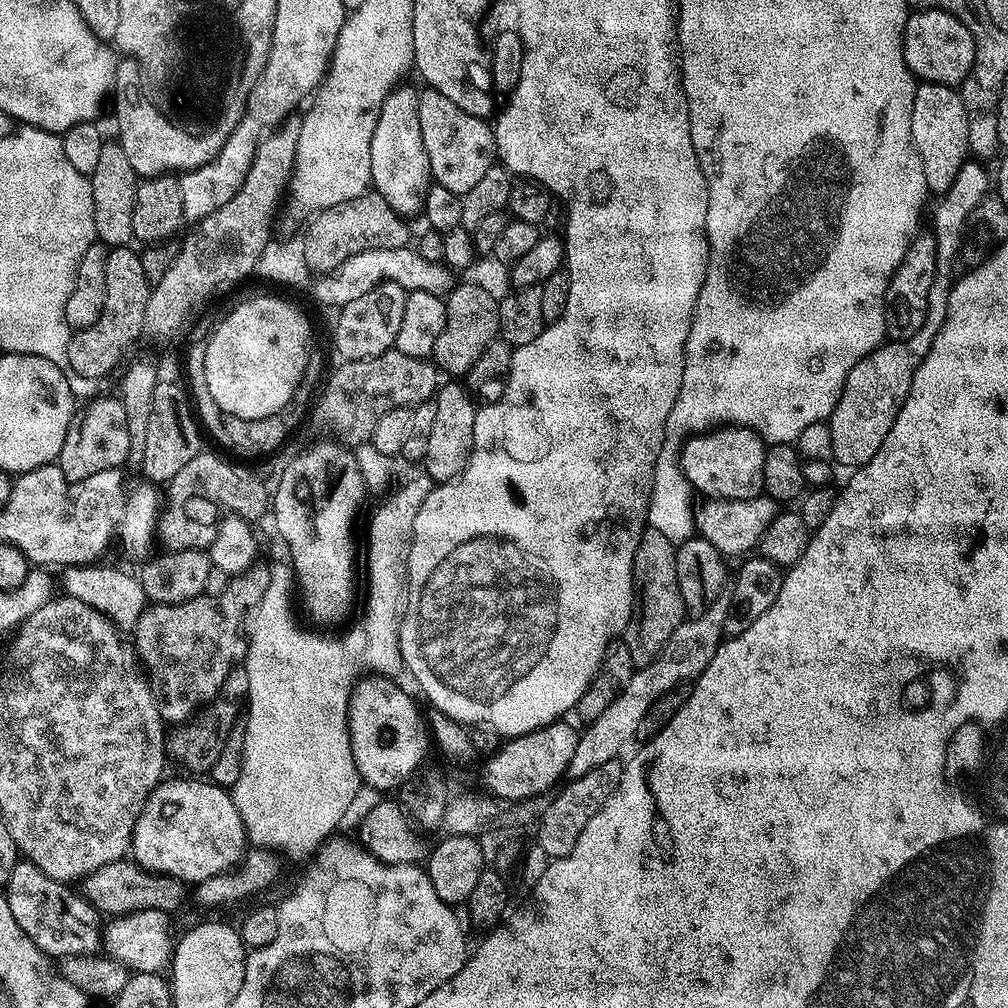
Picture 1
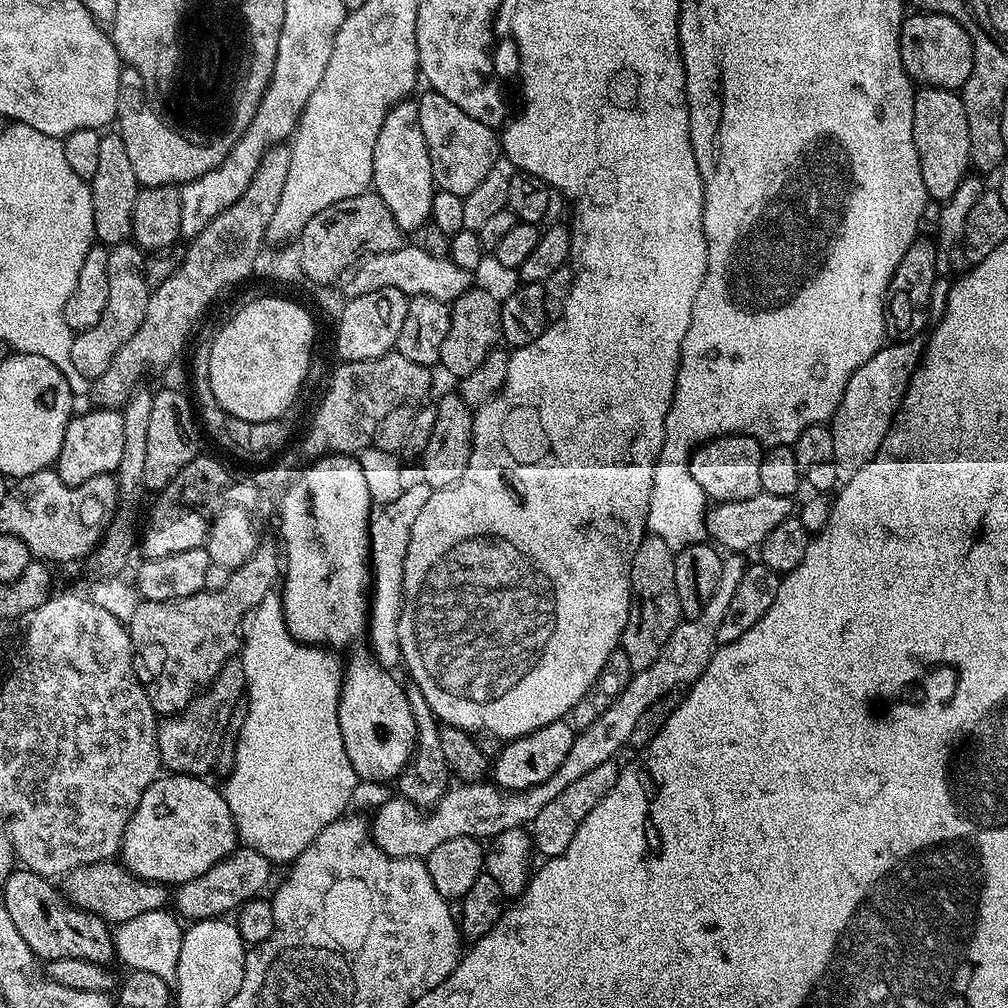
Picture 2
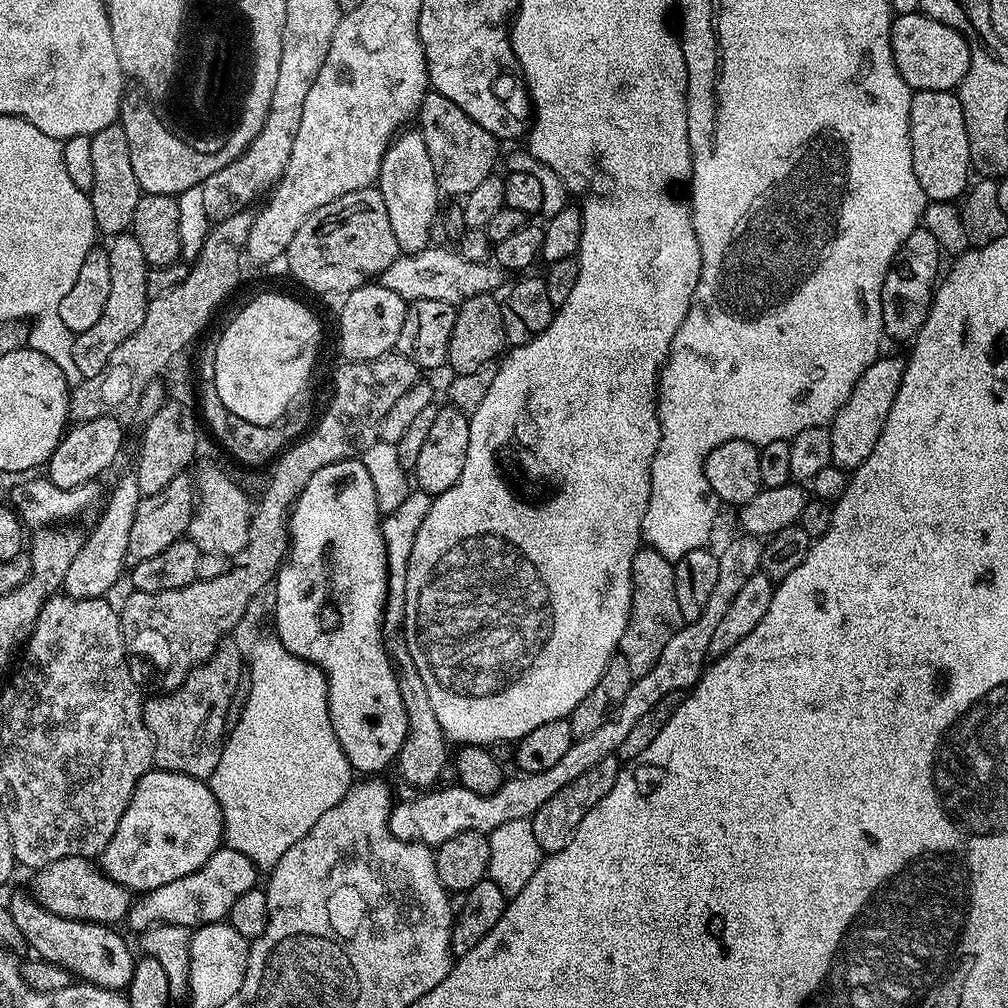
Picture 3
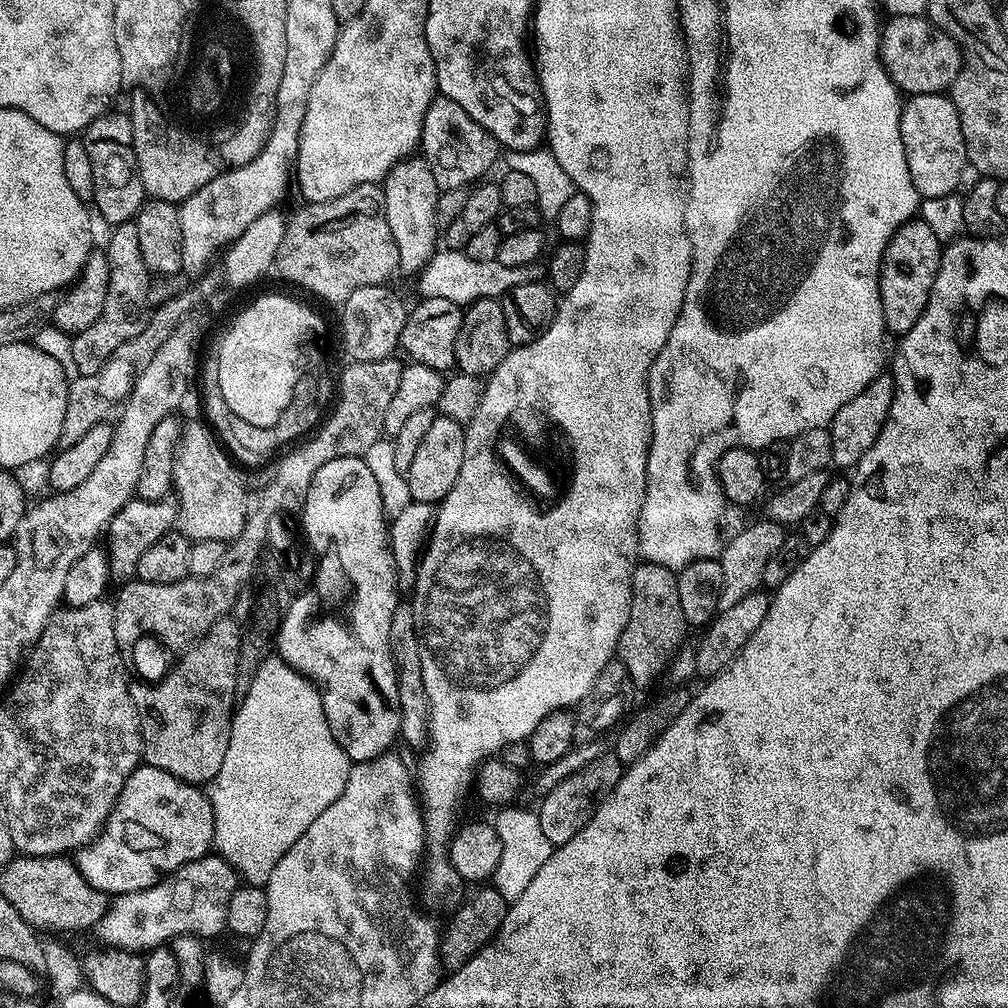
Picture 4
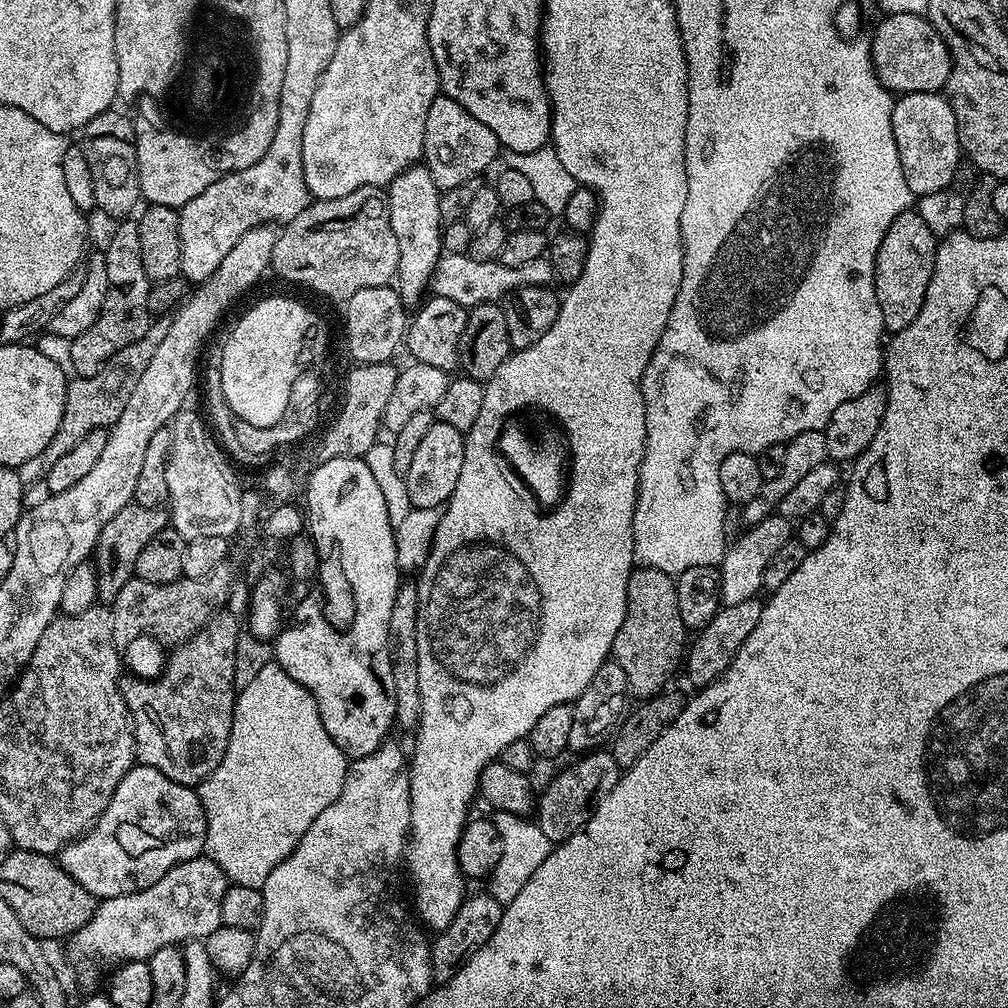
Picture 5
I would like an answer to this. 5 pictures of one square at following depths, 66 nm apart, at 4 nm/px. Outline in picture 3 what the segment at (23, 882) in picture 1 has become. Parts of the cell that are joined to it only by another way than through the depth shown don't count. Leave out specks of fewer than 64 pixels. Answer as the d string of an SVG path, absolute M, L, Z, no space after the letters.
M27 891L14 893L12 900L7 901L7 906L18 926L21 941L25 945L29 944L39 959L62 966L85 984L93 984L111 992L127 989L134 978L137 957L132 956L131 946L116 933L115 927L50 914L50 910L43 908Z

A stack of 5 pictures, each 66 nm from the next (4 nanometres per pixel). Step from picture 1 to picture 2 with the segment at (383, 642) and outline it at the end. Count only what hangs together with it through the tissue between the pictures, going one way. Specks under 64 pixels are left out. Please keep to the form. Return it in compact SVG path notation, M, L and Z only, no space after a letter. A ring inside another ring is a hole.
M423 482L409 483L395 498L384 507L377 507L368 525L370 537L370 619L366 629L367 639L372 639L371 651L381 665L399 665L400 639L398 622L404 609L404 567L406 566L406 546L410 546L410 530L414 530L422 506L430 502L434 489ZM279 591L268 592L266 598L262 598L262 602L258 602L258 606L254 606L254 608L256 616L252 616L252 620L248 620L248 637L242 640L242 647L238 653L238 659L242 662L248 683L246 689L248 713L244 716L244 725L241 726L240 737L236 740L236 761L232 764L232 773L229 774L228 781L222 784L222 791L230 806L230 814L236 823L236 835L239 843L243 847L253 848L258 854L265 856L273 865L284 864L283 866L288 866L298 858L298 854L302 854L302 850L306 850L306 846L310 846L314 842L314 838L318 838L318 834L323 828L330 826L330 822L340 819L349 811L348 803L351 802L352 795L356 792L358 777L350 758L346 754L346 746L342 740L342 726L338 718L340 690L344 686L346 668L342 660L340 664L339 658L336 657L339 655L335 651L324 646L302 644L292 637L284 621L284 601Z

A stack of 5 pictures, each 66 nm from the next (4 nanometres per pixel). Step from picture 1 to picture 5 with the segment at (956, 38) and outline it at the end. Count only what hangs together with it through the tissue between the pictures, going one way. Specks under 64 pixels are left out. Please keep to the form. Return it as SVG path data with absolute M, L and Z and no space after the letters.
M919 12L910 14L888 14L876 28L876 33L870 36L872 46L872 63L876 66L876 74L883 80L889 92L907 94L909 92L940 92L945 87L952 73L952 52L948 43L938 34L927 15Z

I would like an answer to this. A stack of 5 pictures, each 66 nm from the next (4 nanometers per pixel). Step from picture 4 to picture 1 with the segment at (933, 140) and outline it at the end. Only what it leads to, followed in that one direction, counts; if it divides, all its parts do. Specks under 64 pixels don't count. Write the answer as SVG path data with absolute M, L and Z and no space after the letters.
M917 83L910 114L912 141L922 158L922 174L926 174L929 193L942 194L954 186L958 170L969 159L966 110L955 87L947 84Z

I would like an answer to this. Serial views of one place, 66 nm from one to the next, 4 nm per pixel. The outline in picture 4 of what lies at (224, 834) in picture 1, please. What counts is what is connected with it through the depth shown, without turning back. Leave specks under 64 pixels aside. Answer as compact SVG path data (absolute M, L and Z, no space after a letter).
M141 763L134 774L126 778L126 786L122 786L122 794L118 794L116 805L104 823L103 832L91 844L75 853L74 863L90 886L118 897L123 892L137 892L154 886L169 872L177 872L182 866L209 855L213 844L214 810L208 801L207 791L174 778L174 774L166 774L166 770Z

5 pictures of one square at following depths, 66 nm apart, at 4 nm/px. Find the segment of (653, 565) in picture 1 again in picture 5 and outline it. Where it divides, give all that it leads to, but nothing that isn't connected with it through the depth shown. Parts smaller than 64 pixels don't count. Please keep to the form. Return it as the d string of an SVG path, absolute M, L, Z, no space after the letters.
M643 566L633 567L628 583L628 605L626 618L622 622L622 630L618 630L618 638L614 638L611 659L622 666L628 683L627 691L632 692L636 698L659 696L669 687L668 679L676 672L676 667L681 667L686 656L686 645L690 640L689 629L684 627L682 614L678 614L678 590L675 579L667 576L662 570L654 570Z

